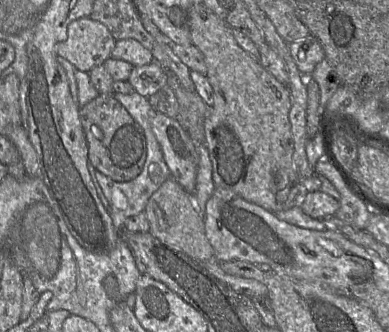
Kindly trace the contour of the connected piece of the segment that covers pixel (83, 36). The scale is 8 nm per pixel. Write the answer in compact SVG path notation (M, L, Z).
M83 17L69 23L67 39L58 43L56 53L77 70L89 72L111 58L115 43L106 26L90 17Z

